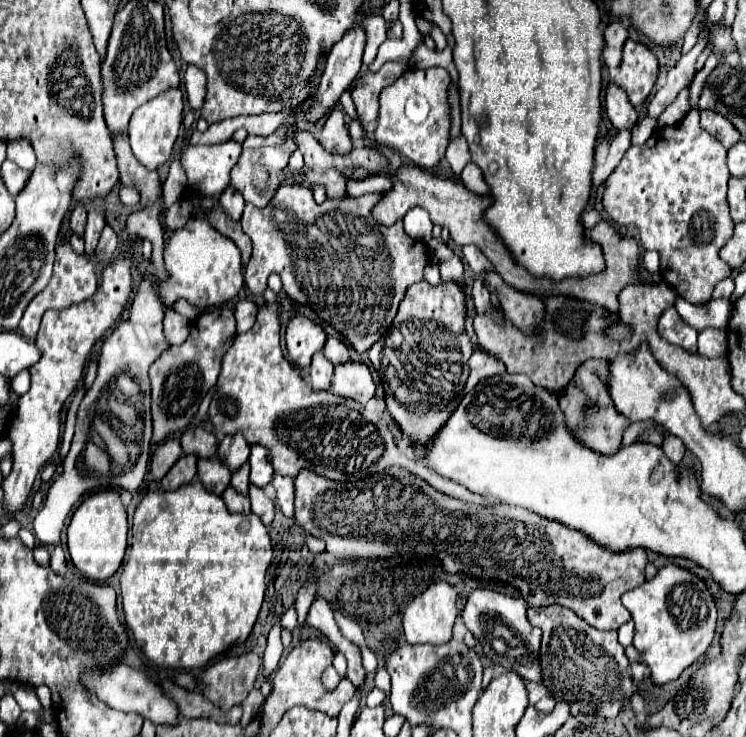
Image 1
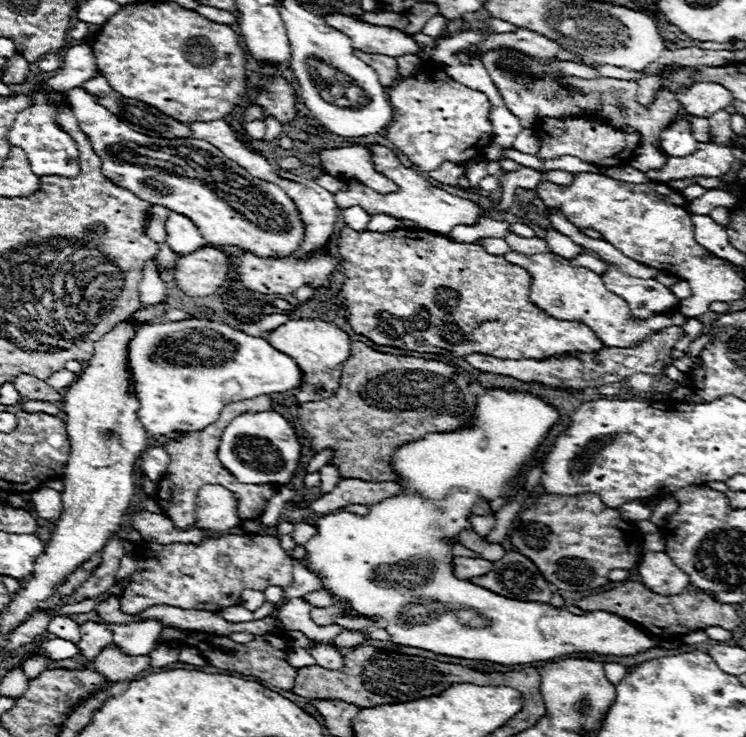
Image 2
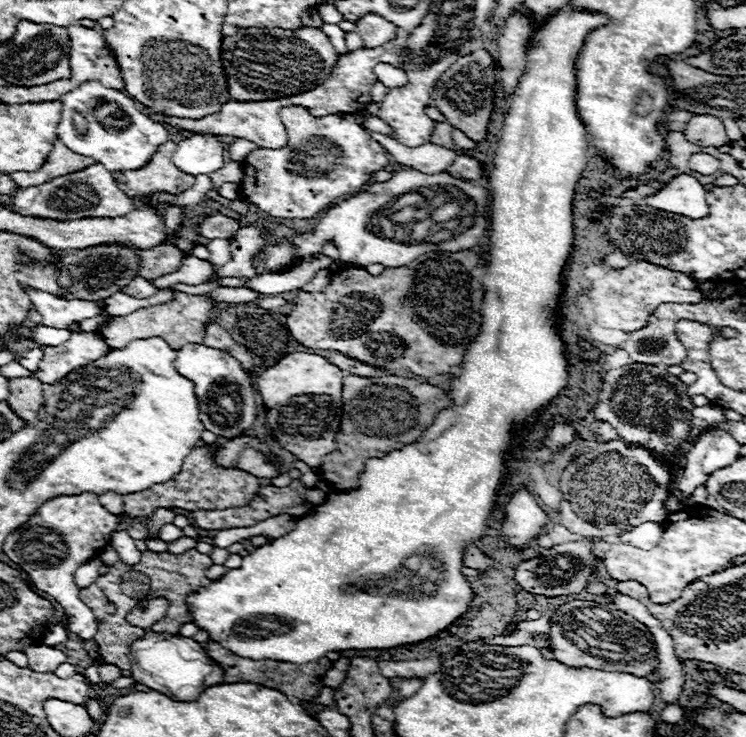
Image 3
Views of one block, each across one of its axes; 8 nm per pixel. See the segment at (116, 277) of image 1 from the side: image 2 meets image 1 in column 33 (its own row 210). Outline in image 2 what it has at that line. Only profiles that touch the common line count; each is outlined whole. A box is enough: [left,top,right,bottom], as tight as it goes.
[334,144,486,236]

